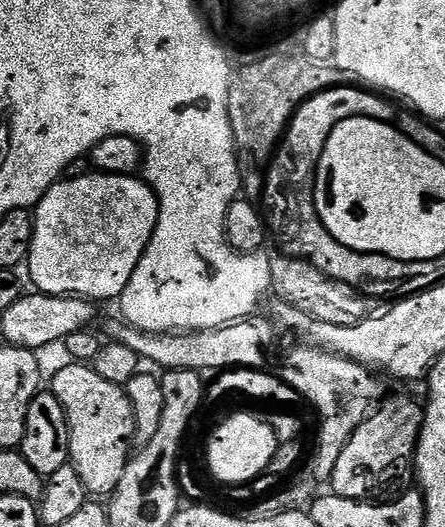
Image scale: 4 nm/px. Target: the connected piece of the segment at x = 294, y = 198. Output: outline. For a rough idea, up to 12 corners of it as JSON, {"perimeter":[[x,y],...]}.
{"perimeter":[[357,84],[308,98],[264,174],[266,232],[316,273],[344,248],[320,219],[314,180],[344,119],[397,122]]}

